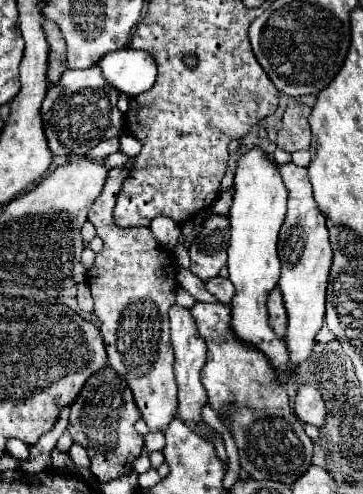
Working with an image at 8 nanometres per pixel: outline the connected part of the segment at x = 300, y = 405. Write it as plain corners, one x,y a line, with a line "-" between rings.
300,386
298,396
294,400
294,414
300,422
320,428
328,414
322,394
312,386

